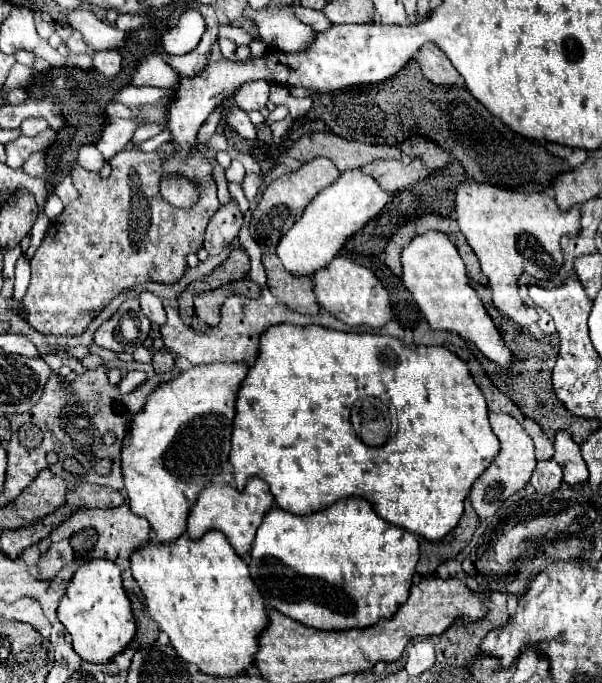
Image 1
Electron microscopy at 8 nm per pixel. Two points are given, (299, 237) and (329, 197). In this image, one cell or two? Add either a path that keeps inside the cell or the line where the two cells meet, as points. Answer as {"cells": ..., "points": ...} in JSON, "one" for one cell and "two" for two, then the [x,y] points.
{"cells":"one","points":[[321,219]]}

